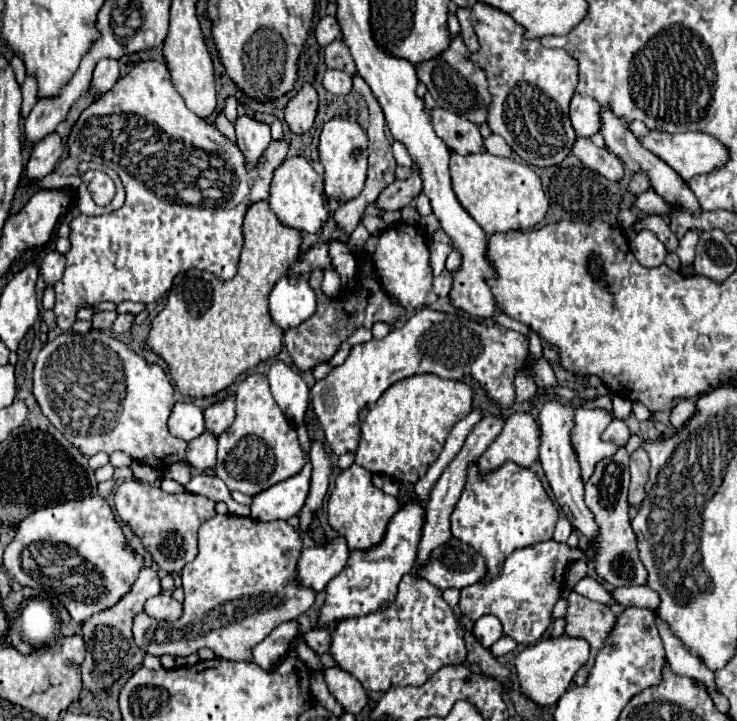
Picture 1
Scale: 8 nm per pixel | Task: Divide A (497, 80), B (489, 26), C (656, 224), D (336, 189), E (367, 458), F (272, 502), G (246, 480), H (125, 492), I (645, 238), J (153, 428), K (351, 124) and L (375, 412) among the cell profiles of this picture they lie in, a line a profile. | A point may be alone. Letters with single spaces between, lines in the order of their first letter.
A B
C
D K
E L
F
G
H
I
J

